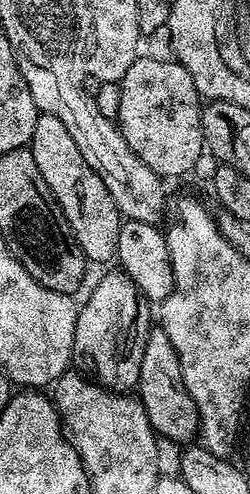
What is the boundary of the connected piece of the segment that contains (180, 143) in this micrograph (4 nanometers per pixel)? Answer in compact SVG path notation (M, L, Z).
M140 56L131 65L129 72L125 72L125 76L118 79L121 108L117 125L123 134L125 144L129 144L136 156L145 160L145 164L149 164L149 168L153 168L153 172L164 180L179 178L182 174L189 173L198 164L199 157L205 154L201 128L203 111L199 93L193 84L193 76L189 76L189 72L179 61L170 61Z

